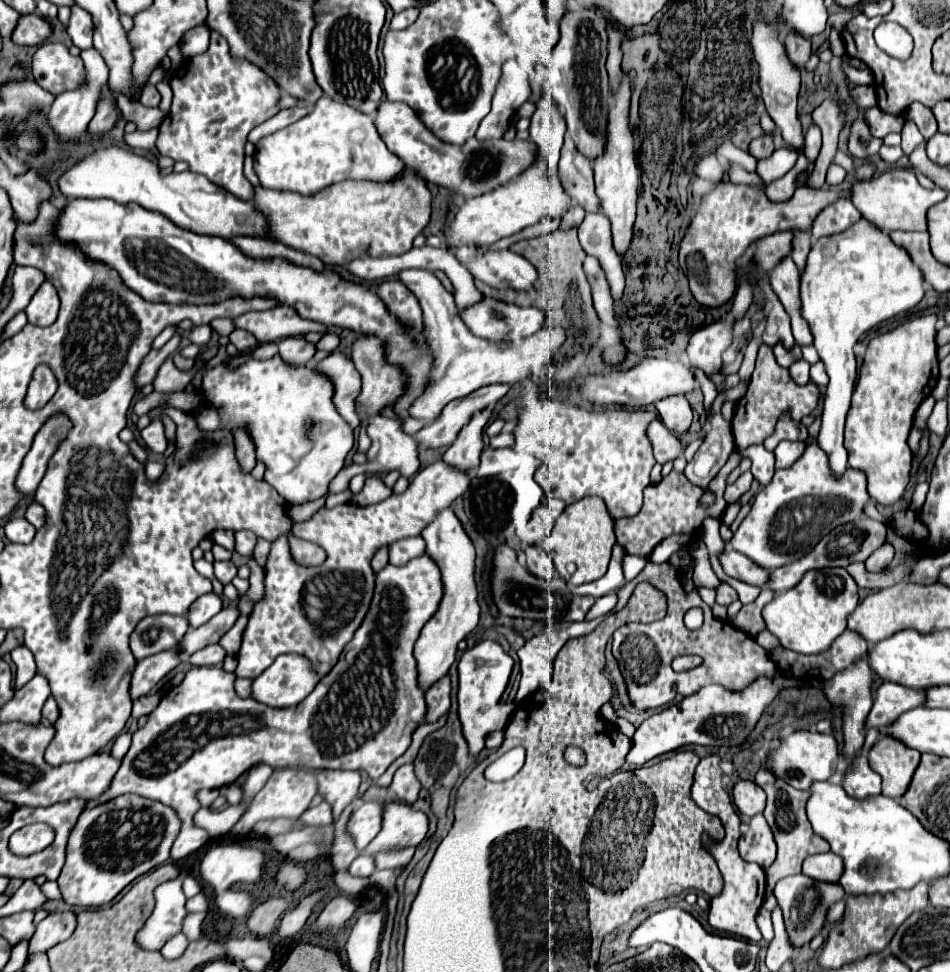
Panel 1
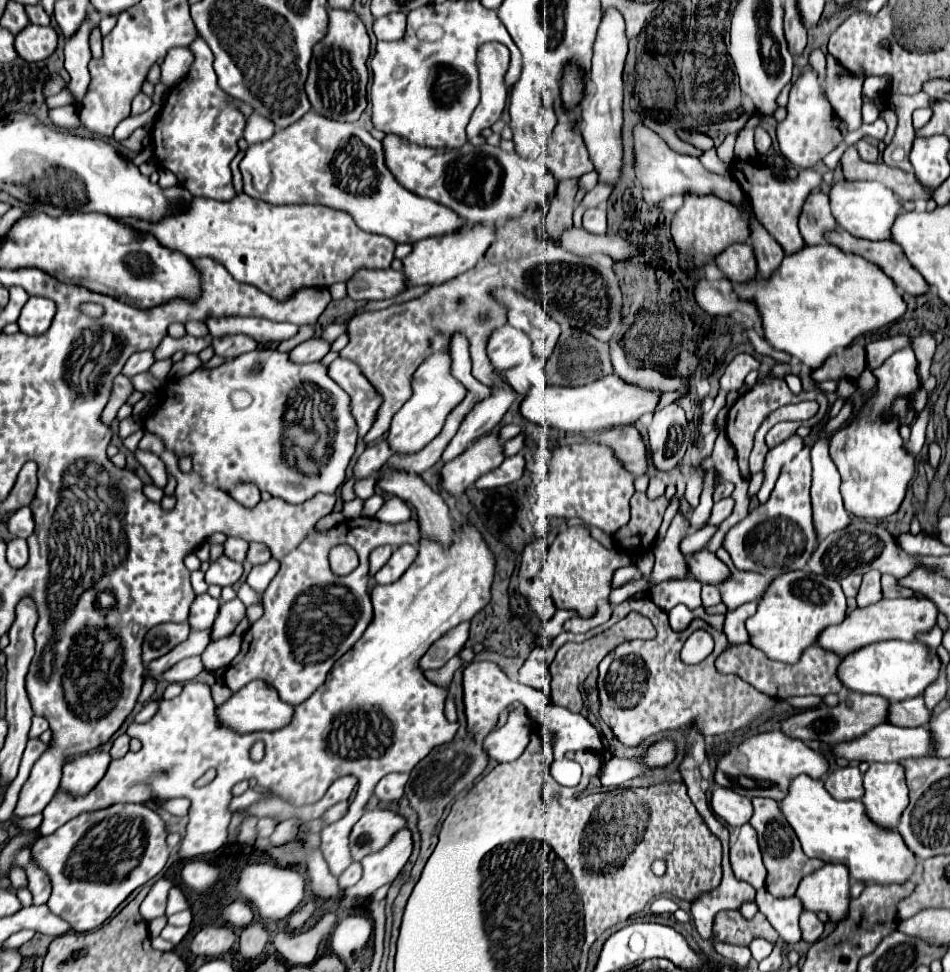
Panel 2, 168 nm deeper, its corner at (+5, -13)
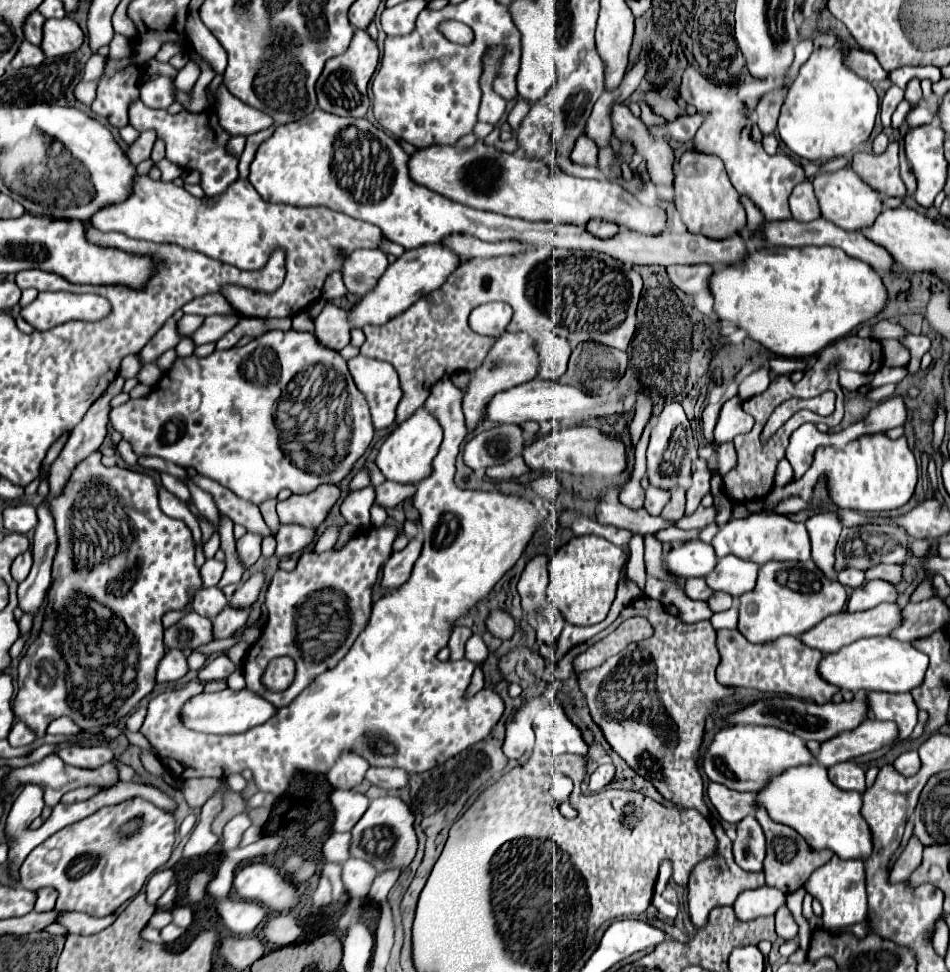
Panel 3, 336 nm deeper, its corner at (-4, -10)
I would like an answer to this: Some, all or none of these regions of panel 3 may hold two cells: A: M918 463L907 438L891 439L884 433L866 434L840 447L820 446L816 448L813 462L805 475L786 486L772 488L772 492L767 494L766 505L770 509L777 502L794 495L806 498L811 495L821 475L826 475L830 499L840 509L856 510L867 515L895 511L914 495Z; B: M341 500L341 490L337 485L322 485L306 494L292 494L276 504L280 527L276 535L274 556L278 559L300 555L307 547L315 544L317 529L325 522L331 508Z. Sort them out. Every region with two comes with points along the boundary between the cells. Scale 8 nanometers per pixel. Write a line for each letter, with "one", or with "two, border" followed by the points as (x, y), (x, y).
A: one
B: two, border (280, 525), (297, 523), (316, 530)

